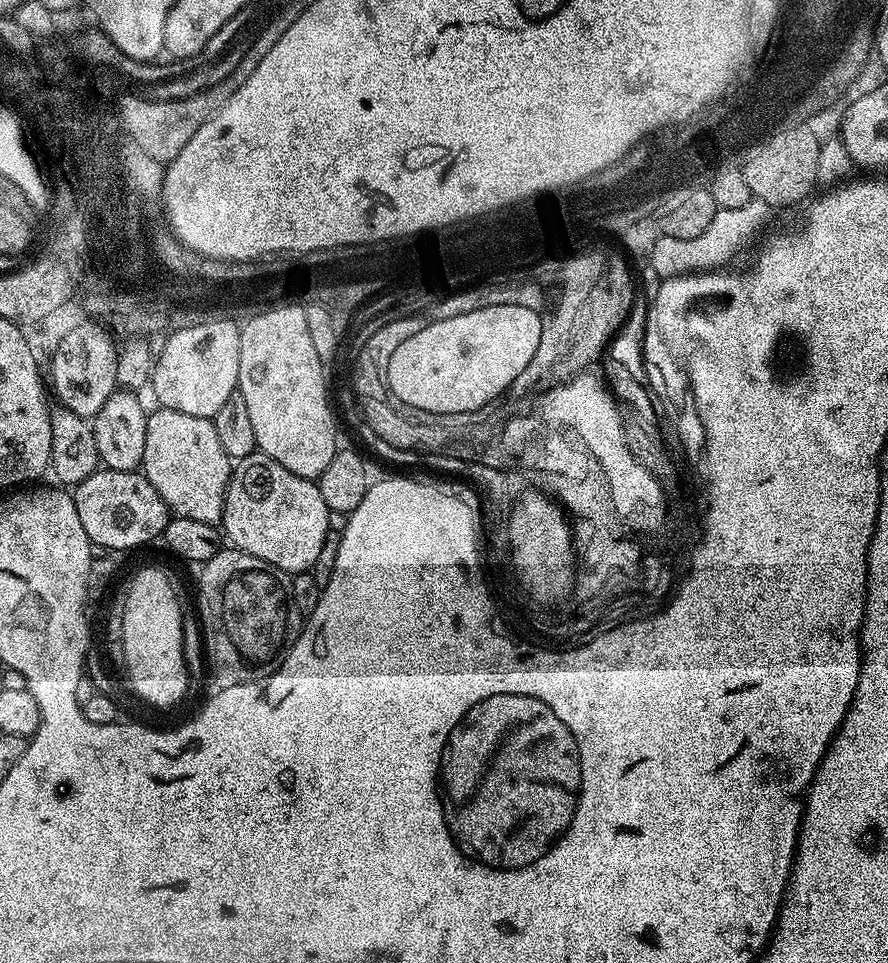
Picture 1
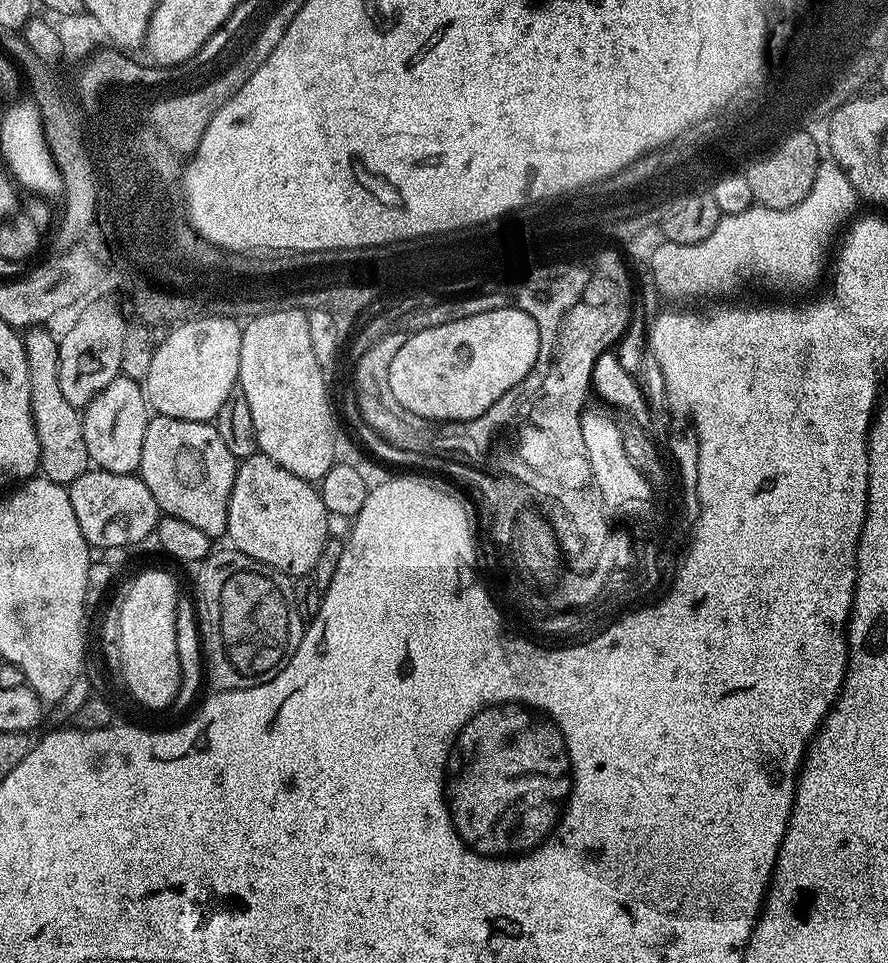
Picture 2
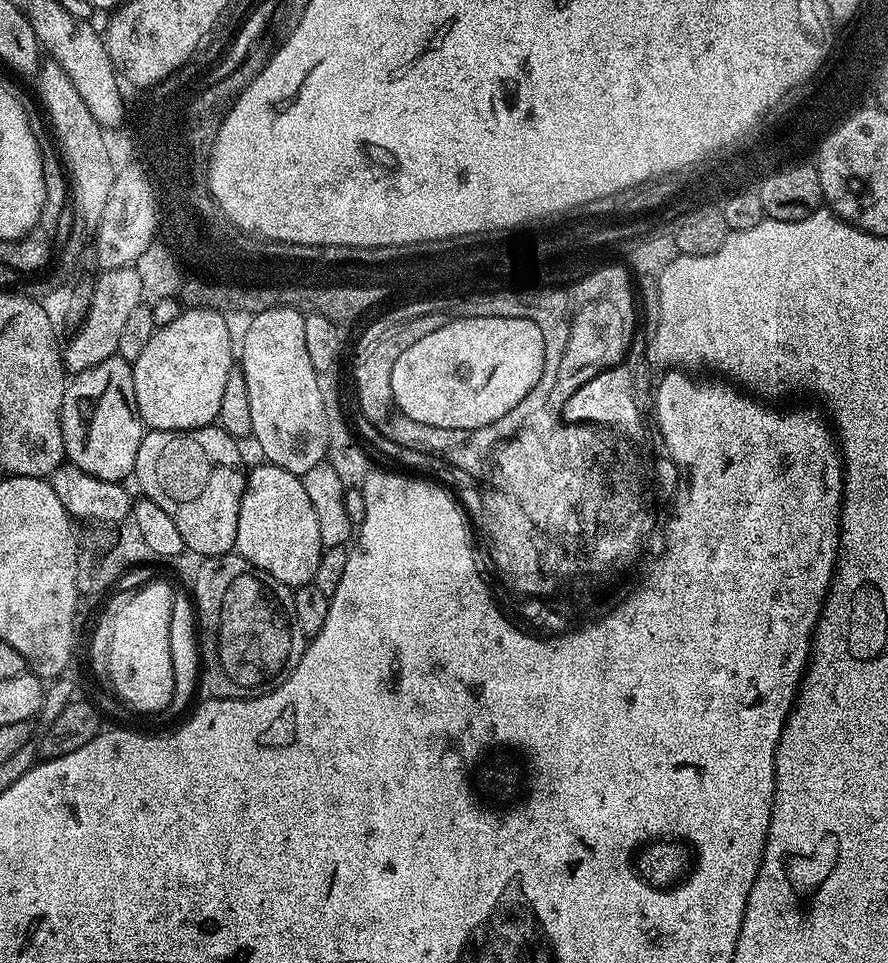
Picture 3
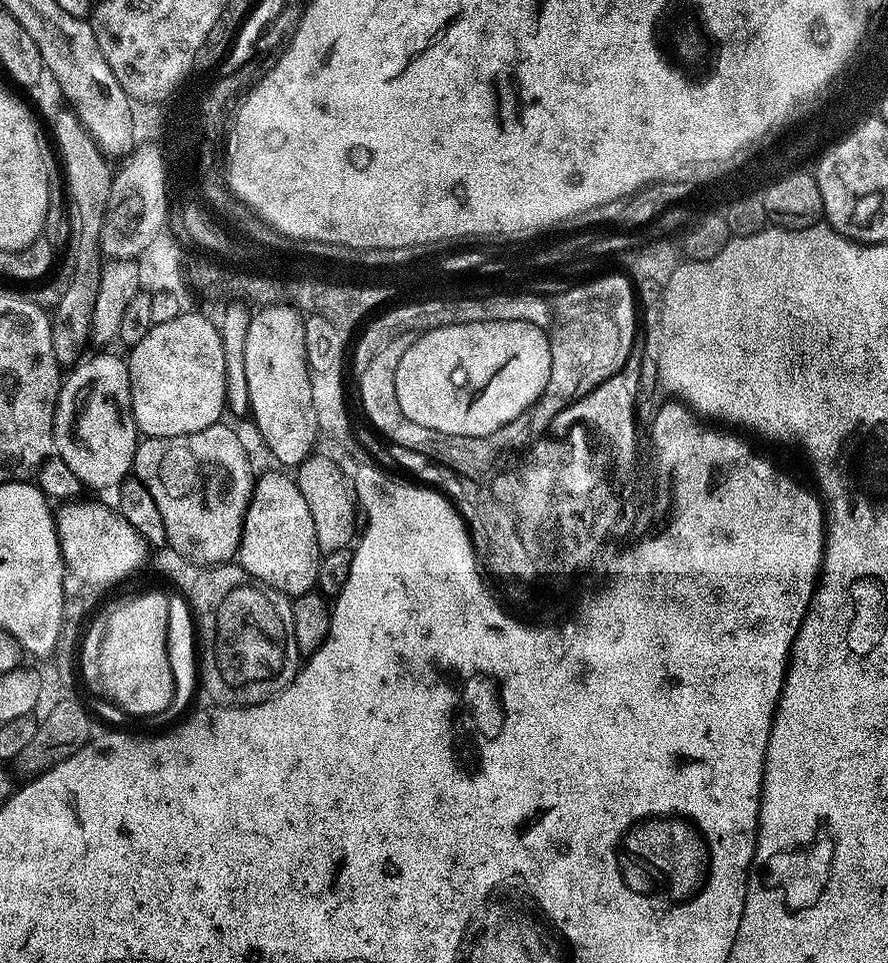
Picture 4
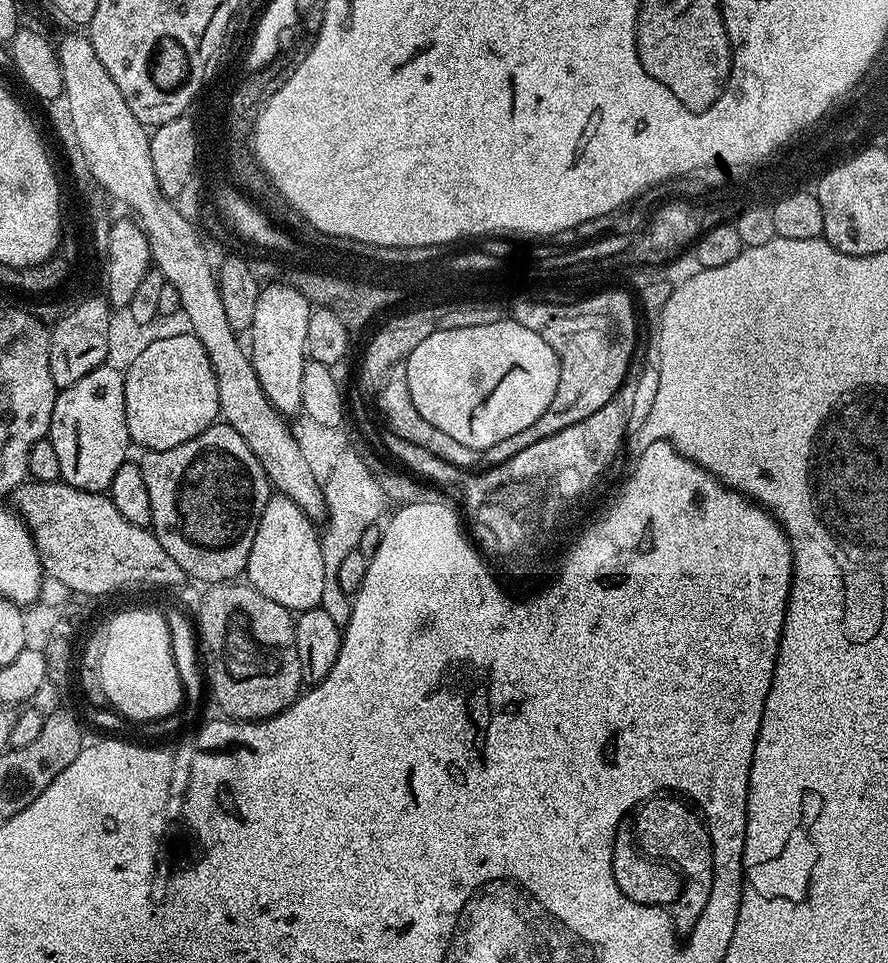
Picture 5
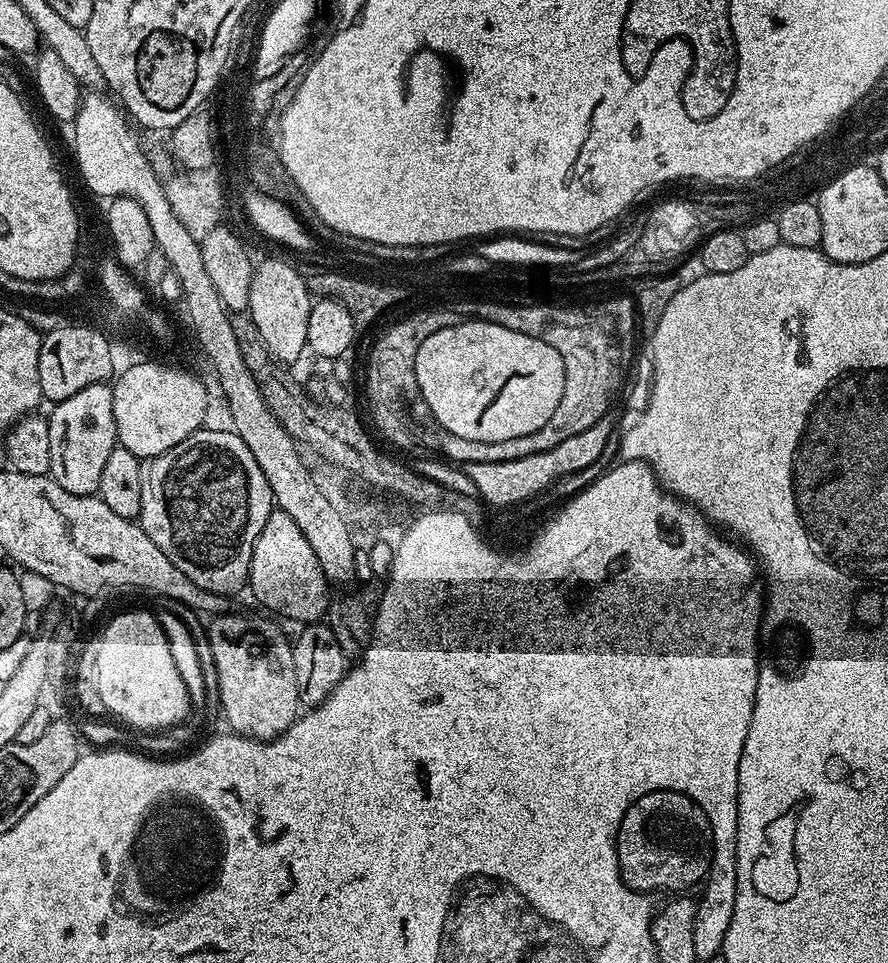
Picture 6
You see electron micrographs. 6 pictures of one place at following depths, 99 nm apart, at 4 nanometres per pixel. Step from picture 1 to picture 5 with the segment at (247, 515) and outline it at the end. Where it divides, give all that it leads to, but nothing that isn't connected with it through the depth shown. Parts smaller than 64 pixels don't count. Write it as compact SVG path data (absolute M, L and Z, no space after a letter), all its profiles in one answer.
M269 495L250 546L246 580L293 614L320 607L323 558L318 528L289 496Z

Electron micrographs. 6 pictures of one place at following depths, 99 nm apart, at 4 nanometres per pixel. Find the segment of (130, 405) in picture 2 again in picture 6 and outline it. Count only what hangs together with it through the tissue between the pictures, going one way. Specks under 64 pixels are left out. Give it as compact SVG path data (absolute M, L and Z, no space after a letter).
M91 384L86 390L78 390L70 398L59 401L52 413L47 413L50 430L50 475L70 494L91 496L99 493L102 470L106 458L116 447L116 423L114 422L114 394L112 384Z

